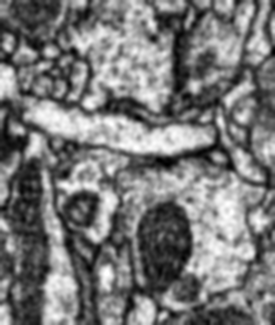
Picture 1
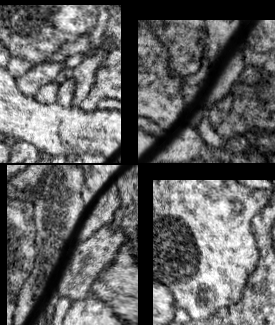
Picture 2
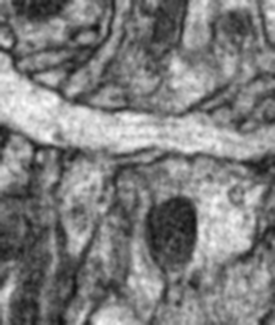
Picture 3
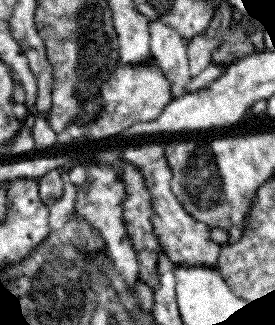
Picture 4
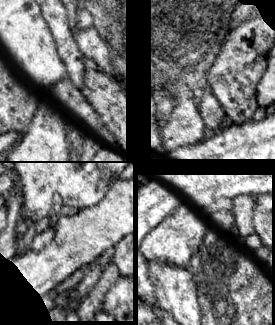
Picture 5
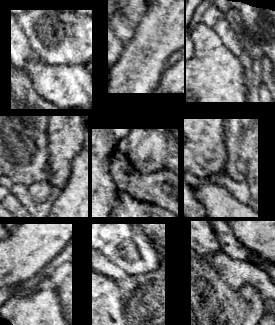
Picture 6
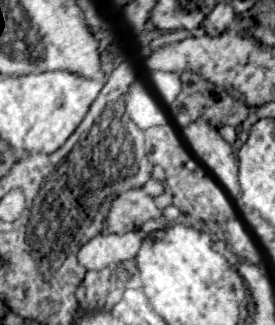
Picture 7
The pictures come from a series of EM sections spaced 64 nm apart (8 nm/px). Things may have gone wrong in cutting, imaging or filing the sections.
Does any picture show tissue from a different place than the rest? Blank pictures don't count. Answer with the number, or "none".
7

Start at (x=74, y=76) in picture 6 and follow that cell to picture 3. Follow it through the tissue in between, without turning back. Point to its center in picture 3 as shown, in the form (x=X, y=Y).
(x=196, y=34)

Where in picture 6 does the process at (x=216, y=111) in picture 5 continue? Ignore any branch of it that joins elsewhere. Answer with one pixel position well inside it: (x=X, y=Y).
(x=102, y=264)

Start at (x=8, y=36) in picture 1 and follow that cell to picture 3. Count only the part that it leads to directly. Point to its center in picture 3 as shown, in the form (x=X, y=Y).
(x=3, y=36)

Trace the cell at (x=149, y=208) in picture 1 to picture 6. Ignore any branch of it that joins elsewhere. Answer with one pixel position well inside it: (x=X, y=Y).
(x=208, y=88)

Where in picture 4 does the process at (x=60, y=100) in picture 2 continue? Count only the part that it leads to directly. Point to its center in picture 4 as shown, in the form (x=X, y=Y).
(x=44, y=136)

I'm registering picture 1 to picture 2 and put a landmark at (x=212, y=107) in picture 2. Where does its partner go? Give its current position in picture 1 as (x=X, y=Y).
(x=235, y=95)

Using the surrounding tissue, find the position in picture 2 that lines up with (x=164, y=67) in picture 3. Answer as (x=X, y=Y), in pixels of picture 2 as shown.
(x=179, y=95)

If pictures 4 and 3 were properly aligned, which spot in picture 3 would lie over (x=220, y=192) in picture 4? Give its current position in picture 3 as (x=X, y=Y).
(x=188, y=240)

